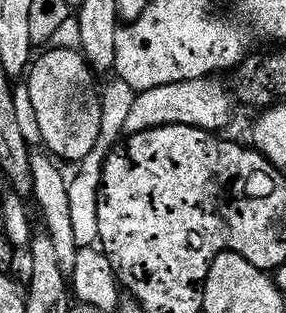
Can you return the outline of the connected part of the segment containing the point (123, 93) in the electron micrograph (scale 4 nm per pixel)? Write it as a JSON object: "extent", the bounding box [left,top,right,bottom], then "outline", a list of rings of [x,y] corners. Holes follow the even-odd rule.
{"extent":[69,77,137,249],"outline":[[[118,77],[112,78],[112,80],[106,87],[102,88],[100,94],[100,101],[102,103],[101,135],[97,137],[97,143],[94,144],[89,155],[80,162],[78,166],[78,169],[80,169],[77,175],[74,178],[71,177],[69,181],[76,241],[79,247],[83,249],[94,246],[100,238],[98,204],[96,203],[96,199],[102,192],[104,164],[111,150],[116,147],[125,133],[126,121],[129,118],[129,112],[131,111],[131,107],[133,107],[137,94],[136,88],[133,88],[129,82]],[[94,198],[95,202],[93,201]]]}

